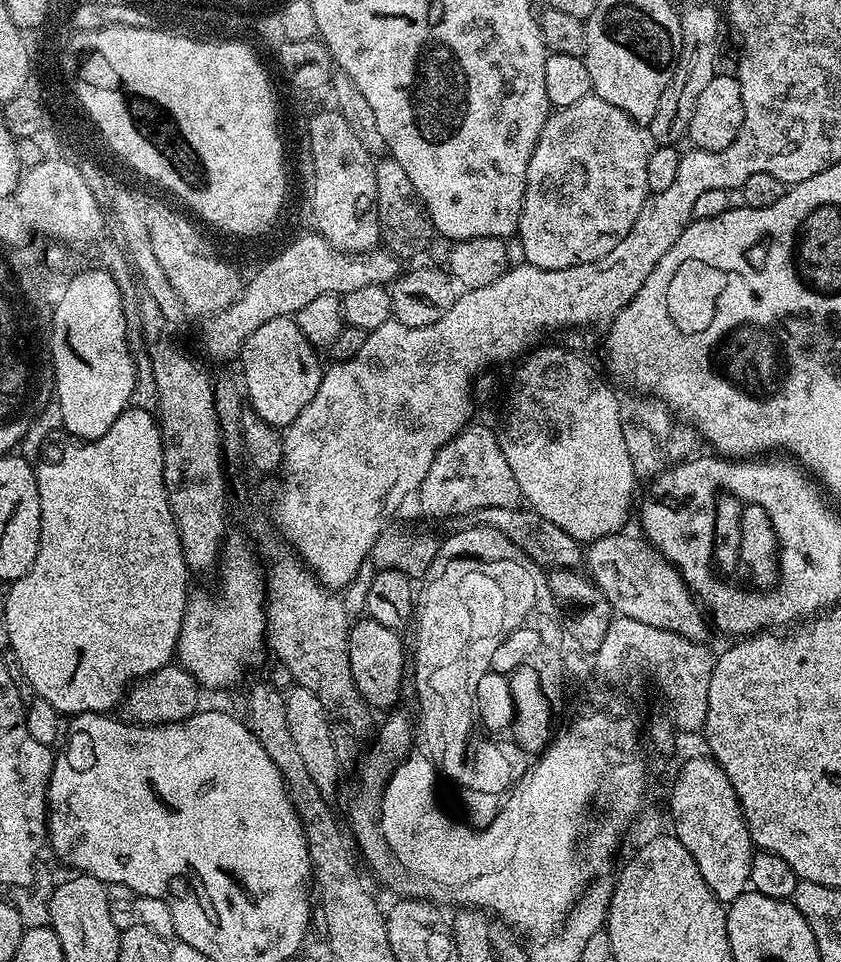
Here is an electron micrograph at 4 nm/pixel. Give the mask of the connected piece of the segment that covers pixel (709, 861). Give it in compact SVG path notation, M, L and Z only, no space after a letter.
M711 755L692 756L680 768L672 784L672 824L674 835L690 850L706 886L727 906L749 891L750 862L754 845L744 811L726 770Z

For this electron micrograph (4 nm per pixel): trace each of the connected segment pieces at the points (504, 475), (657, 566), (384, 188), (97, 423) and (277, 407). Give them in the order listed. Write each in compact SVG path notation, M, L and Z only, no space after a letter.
M473 423L459 432L430 462L430 471L418 493L420 508L428 516L453 516L459 518L474 510L490 506L519 508L522 504L518 481L506 462L497 433L491 428Z
M623 530L609 536L598 537L586 548L587 575L592 583L598 586L598 590L602 590L602 594L610 602L613 613L645 623L646 626L657 627L659 630L672 631L682 638L707 641L710 624L706 619L705 609L698 603L697 597L693 596L692 589L681 578L680 571L662 555L655 544L648 543L647 539L639 535L636 537L627 534L628 532Z
M380 158L375 165L374 182L378 190L378 218L383 247L404 262L415 256L423 257L434 238L434 229L418 190L414 190L414 182L410 182L406 170L402 170L394 159Z
M93 266L89 272L80 273L74 280L70 281L64 288L64 293L60 296L60 301L54 304L51 309L52 313L52 337L55 339L53 345L53 370L56 375L54 400L59 404L62 410L62 422L64 423L63 431L69 437L75 438L80 442L89 440L97 440L102 438L102 434L106 434L106 430L110 430L110 426L114 426L117 418L124 413L124 409L129 407L132 391L134 390L134 362L132 361L132 350L128 346L128 329L127 318L124 317L123 300L119 294L119 288L115 284L114 278L108 271L99 266Z
M279 316L263 324L258 330L254 330L254 334L250 334L244 347L240 349L238 357L238 363L244 367L242 388L246 393L246 400L251 411L258 413L268 424L273 424L277 430L283 430L292 424L294 418L298 418L298 414L302 414L306 402L310 402L310 398L314 398L314 394L318 390L322 363L320 364L320 360L316 356L319 356L317 349L313 348L312 343L304 337L302 330L298 330L295 319Z

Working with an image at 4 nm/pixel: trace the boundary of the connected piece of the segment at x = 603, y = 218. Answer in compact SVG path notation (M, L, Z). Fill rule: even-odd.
M595 94L582 98L582 102L574 102L574 106L555 109L549 115L546 126L534 146L534 154L530 154L530 166L526 170L526 194L518 233L520 248L524 251L523 259L542 270L566 270L570 266L598 262L606 254L610 254L610 250L614 250L614 246L618 246L618 242L622 242L622 238L630 234L634 222L638 222L638 214L642 214L642 206L648 201L650 193L646 186L646 162L649 151L650 144L646 139L645 129L622 110L618 110L618 106L610 106L610 102L598 98Z

